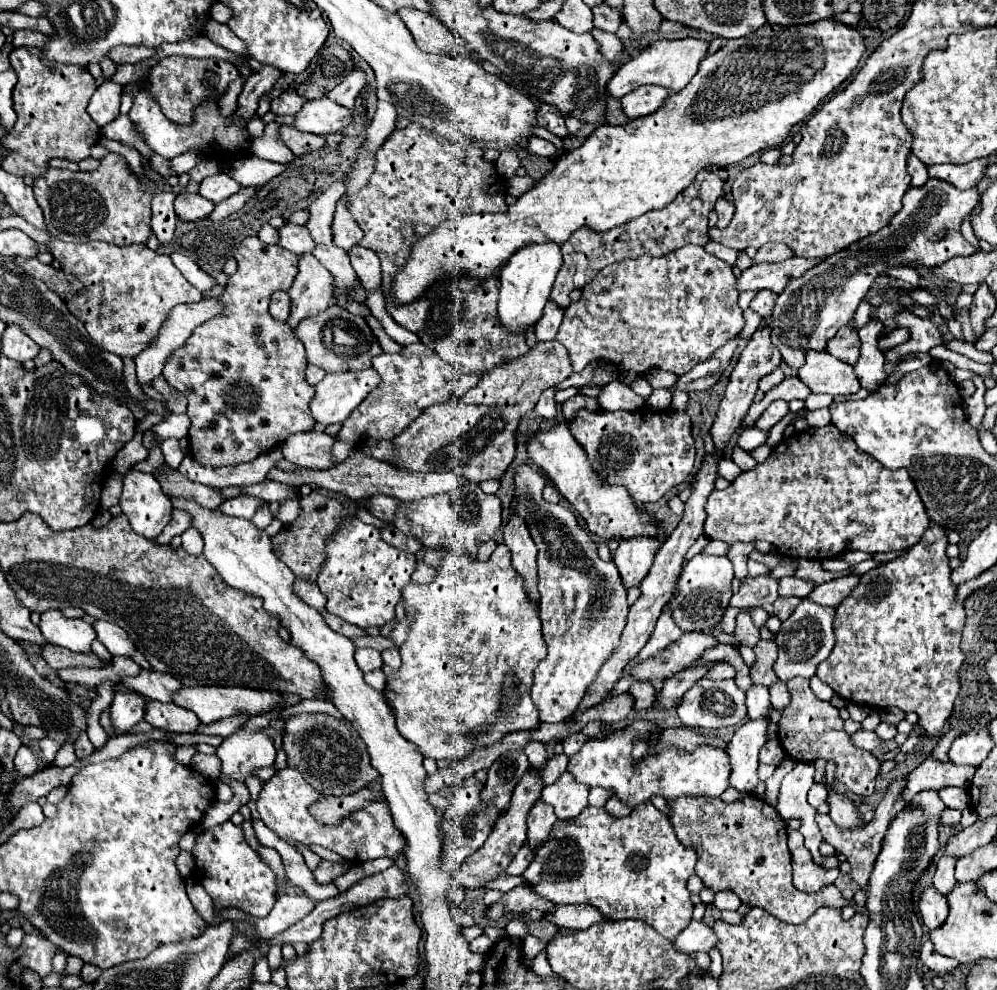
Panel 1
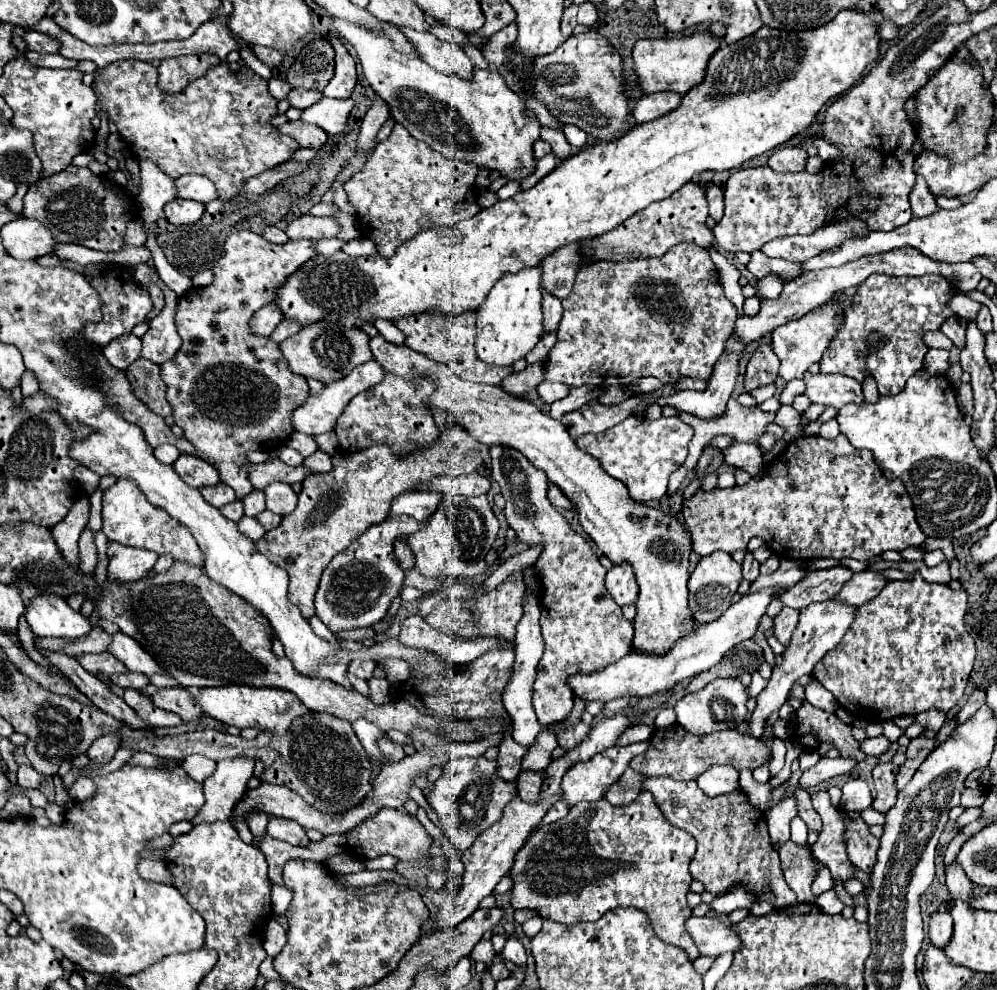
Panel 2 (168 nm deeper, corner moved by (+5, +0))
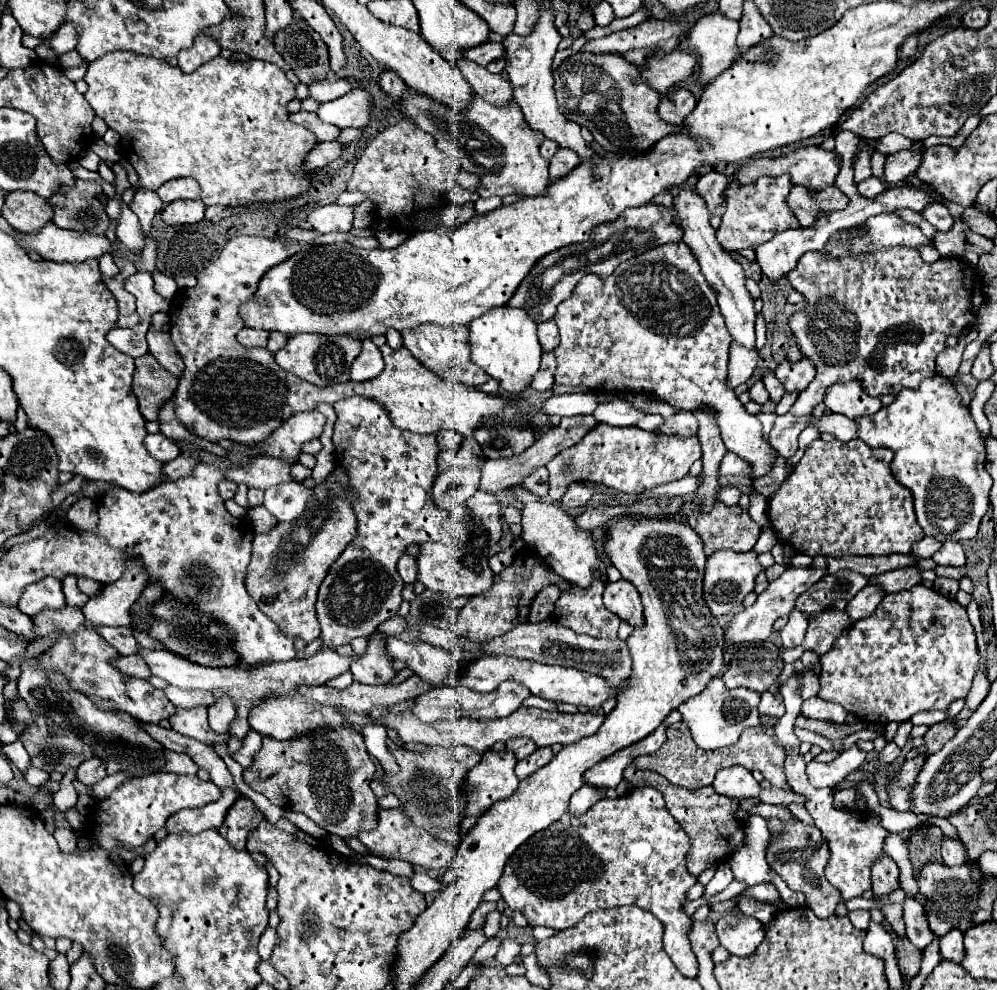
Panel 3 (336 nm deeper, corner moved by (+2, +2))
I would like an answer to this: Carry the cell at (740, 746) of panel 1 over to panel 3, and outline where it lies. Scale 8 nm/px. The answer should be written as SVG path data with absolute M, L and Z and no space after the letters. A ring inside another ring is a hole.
M865 586L863 590L859 590L857 596L847 602L847 608L845 608L851 624L855 624L861 618L871 616L883 596L885 592L879 586Z

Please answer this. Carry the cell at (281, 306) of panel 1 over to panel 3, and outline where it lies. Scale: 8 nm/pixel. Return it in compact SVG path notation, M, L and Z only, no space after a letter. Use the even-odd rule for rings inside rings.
M243 328L237 334L237 340L247 346L247 348L255 348L255 346L267 346L267 338L271 332L267 330L257 330L257 328Z

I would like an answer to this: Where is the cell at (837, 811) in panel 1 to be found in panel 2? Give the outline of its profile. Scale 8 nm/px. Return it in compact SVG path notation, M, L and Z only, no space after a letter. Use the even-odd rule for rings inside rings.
M842 812L848 818L848 858L862 872L870 874L876 862L878 838L874 838L858 812Z

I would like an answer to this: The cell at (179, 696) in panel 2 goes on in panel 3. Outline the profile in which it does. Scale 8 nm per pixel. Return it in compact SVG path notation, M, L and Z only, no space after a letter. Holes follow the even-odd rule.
M195 706L195 708L177 708L175 714L169 718L171 726L175 732L183 736L191 736L199 742L227 742L229 736L217 736L209 722L207 722L207 708L205 706Z

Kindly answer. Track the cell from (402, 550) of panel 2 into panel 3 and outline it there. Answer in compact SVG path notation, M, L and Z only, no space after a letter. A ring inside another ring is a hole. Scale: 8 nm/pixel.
M405 552L405 554L399 558L397 572L399 572L399 576L401 576L407 584L415 584L415 582L417 582L417 562L415 562L415 558L413 558L409 552Z

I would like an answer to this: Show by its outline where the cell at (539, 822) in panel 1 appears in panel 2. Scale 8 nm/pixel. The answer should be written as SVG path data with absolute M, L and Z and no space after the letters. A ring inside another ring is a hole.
M522 770L516 778L518 796L526 802L536 802L540 798L540 786L542 786L542 772L536 770Z

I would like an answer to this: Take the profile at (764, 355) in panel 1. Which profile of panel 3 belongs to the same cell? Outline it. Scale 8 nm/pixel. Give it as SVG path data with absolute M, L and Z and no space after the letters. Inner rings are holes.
M765 370L765 374L763 374L763 378L761 378L761 382L765 384L765 388L767 388L767 392L771 394L771 400L775 400L775 402L779 402L779 400L781 400L781 396L783 396L783 392L785 392L785 388L783 388L783 384L779 384L779 380L777 380L777 376L773 374L773 370Z

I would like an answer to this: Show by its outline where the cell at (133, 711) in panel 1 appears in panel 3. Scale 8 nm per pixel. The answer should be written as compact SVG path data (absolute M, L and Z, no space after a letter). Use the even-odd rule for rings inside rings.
M91 758L85 760L79 768L77 768L77 778L83 784L95 784L99 780L103 780L107 776L107 770L103 768L103 762L99 758Z

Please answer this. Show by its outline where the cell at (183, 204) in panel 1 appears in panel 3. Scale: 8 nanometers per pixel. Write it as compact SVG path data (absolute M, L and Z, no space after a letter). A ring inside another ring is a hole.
M177 200L177 202L169 202L163 208L161 218L169 226L195 224L203 220L203 210L205 210L205 204L201 200Z

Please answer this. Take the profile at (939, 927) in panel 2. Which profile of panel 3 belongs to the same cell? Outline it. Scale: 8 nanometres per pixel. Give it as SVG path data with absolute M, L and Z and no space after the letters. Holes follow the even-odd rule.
M953 928L945 936L941 936L941 956L951 962L961 962L961 958L963 958L963 932Z

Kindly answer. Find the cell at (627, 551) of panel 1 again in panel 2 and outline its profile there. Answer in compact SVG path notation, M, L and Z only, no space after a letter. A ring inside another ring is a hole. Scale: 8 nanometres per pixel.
M612 566L612 570L606 574L606 590L618 606L634 604L638 586L632 570L628 570L628 566Z

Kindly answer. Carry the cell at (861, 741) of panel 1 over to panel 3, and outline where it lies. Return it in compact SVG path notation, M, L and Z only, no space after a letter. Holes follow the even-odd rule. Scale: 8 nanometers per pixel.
M887 742L887 744L885 744L885 748L881 750L879 758L881 758L883 762L887 762L887 764L889 764L889 762L893 762L893 760L899 756L899 752L901 752L901 750L899 750L899 746L897 746L895 742Z

